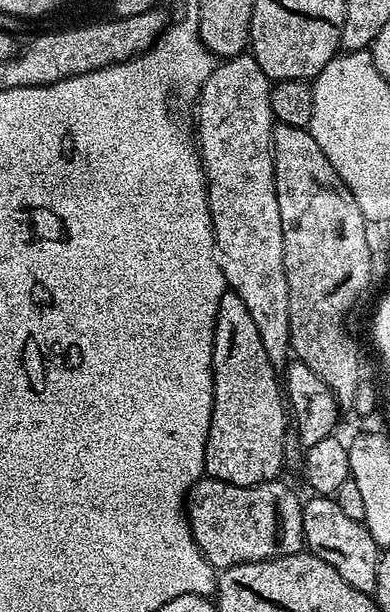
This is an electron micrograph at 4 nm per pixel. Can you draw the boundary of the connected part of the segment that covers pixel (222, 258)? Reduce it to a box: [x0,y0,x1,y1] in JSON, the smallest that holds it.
[195,54,291,366]

